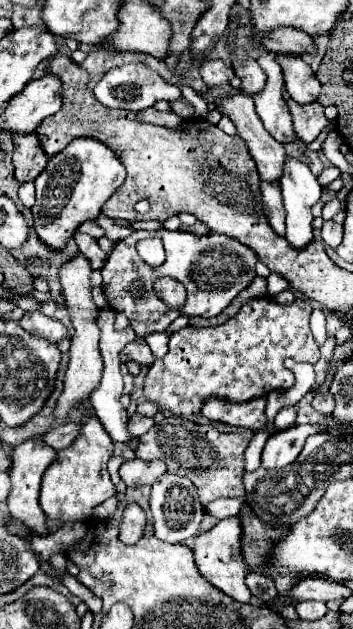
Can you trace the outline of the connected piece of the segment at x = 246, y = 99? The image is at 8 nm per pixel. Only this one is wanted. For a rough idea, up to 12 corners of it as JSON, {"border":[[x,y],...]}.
{"border":[[250,95],[220,111],[246,141],[260,179],[278,181],[286,151],[262,127]]}

